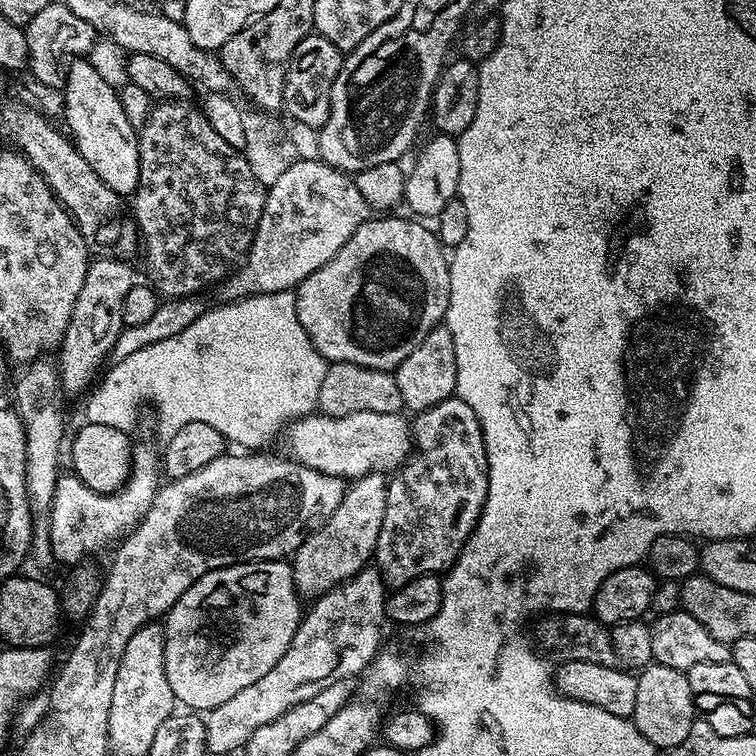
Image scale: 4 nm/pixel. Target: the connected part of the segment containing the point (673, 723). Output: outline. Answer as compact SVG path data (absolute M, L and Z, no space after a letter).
M653 662L636 676L636 681L638 699L634 701L632 723L658 750L678 746L698 719L687 671Z

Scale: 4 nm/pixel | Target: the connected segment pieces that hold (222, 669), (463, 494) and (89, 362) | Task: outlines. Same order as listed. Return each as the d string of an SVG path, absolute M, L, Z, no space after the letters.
M287 559L255 560L249 564L232 564L228 568L219 568L213 572L207 572L202 578L198 578L198 582L194 582L194 586L190 586L190 590L186 590L186 594L182 594L182 598L178 598L173 608L166 613L166 623L164 624L164 633L166 634L166 678L170 678L170 690L174 690L177 701L183 707L185 704L188 707L185 709L191 710L193 713L207 714L213 712L218 706L222 706L222 702L234 698L234 694L246 690L246 686L258 682L258 678L262 678L262 674L274 670L278 658L282 658L282 654L286 654L286 650L300 625L302 619L300 603L302 603L302 597L296 591L292 566Z
M443 400L438 402L438 406L417 412L410 427L415 451L391 473L388 480L386 514L382 518L382 530L374 553L375 567L379 568L389 589L401 588L414 578L440 574L451 568L484 513L488 497L488 455L482 426L474 410L470 410L464 400Z
M101 255L96 259L88 265L82 290L78 290L70 322L64 331L63 340L58 345L60 387L68 394L84 391L87 393L93 387L98 373L105 367L104 360L106 362L109 359L112 347L118 341L120 332L126 327L122 310L126 294L130 294L134 283L132 268L128 265L131 263L127 259L114 256Z

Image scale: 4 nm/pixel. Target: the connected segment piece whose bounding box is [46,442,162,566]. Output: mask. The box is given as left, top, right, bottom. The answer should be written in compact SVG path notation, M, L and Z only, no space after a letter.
M140 442L133 443L132 469L126 483L116 492L90 490L90 486L83 484L74 474L60 474L53 492L50 511L46 516L46 535L48 543L52 546L53 557L57 561L60 559L64 564L80 566L87 561L84 560L87 556L92 556L103 548L111 549L121 537L133 531L140 523L140 519L150 510L161 487L161 453L154 445Z

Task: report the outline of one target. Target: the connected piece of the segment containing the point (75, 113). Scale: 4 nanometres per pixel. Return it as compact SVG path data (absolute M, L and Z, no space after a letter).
M77 58L68 65L68 78L62 89L64 120L68 123L66 132L72 143L76 145L78 154L82 154L82 158L86 158L86 162L90 162L90 170L94 170L94 174L98 174L98 178L102 178L102 182L106 182L106 186L110 186L110 190L114 190L122 198L128 198L138 186L138 170L140 169L138 132L137 129L130 126L126 114L122 114L119 91L115 87L112 89L111 82L90 61L91 59L88 58Z

